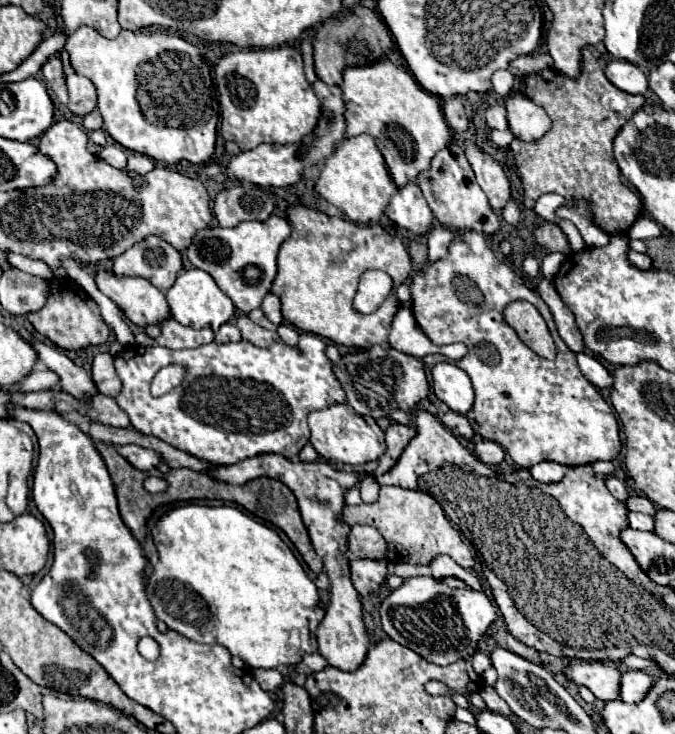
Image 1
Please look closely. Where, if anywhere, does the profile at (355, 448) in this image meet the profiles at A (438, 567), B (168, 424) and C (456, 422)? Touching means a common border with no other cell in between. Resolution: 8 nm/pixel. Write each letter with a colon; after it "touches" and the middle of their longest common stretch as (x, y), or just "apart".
A: apart
B: touches (316, 410)
C: apart

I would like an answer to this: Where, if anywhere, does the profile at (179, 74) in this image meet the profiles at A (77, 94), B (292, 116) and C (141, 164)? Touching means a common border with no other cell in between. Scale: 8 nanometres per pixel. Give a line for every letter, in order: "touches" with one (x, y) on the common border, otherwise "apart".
A: touches (92, 83)
B: touches (218, 104)
C: touches (144, 155)

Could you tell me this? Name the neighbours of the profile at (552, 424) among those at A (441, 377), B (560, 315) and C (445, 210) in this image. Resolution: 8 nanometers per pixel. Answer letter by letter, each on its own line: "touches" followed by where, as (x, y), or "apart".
A: touches (470, 383)
B: touches (555, 323)
C: touches (473, 230)

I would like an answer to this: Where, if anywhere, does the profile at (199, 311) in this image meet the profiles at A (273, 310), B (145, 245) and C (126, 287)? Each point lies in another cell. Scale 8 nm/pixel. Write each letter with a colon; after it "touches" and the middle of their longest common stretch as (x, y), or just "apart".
A: apart
B: touches (174, 280)
C: touches (167, 304)

